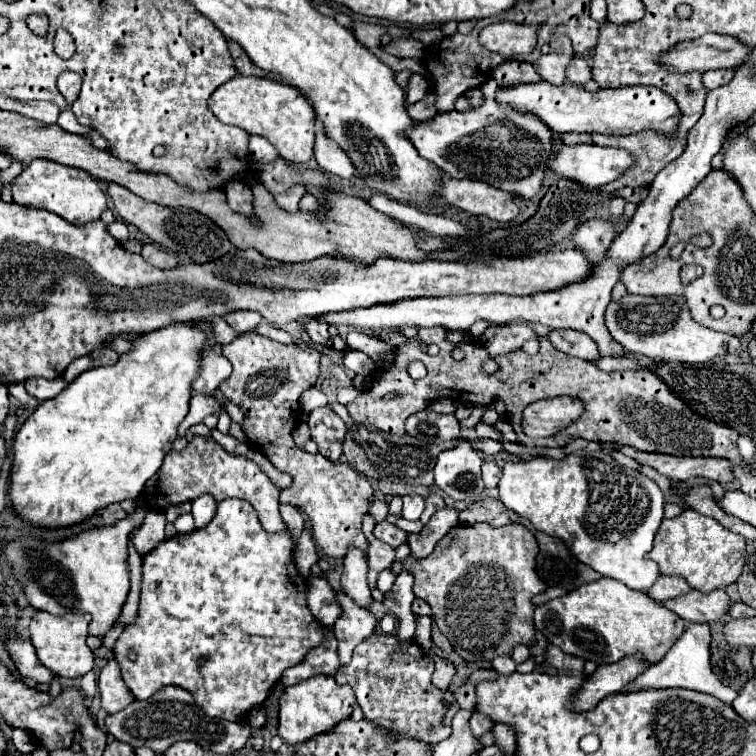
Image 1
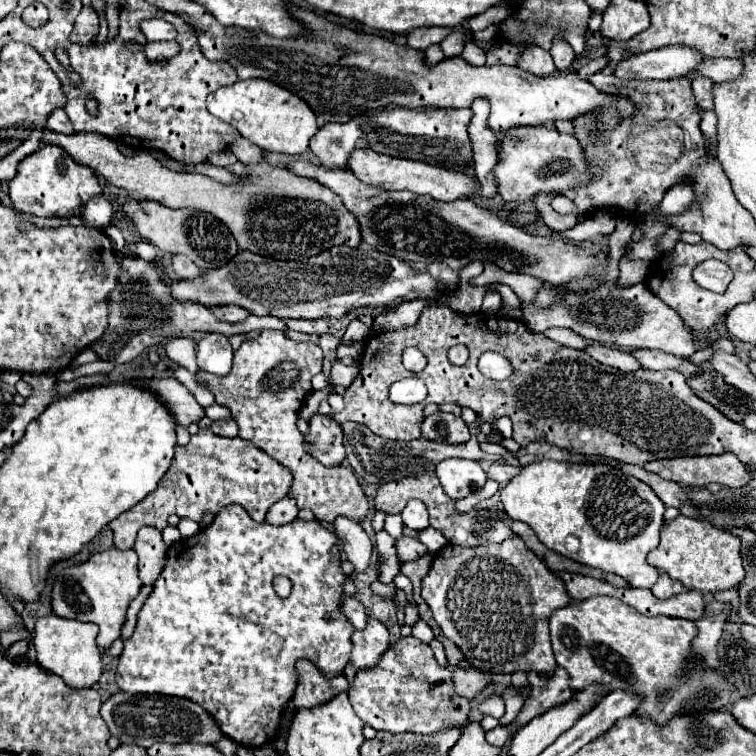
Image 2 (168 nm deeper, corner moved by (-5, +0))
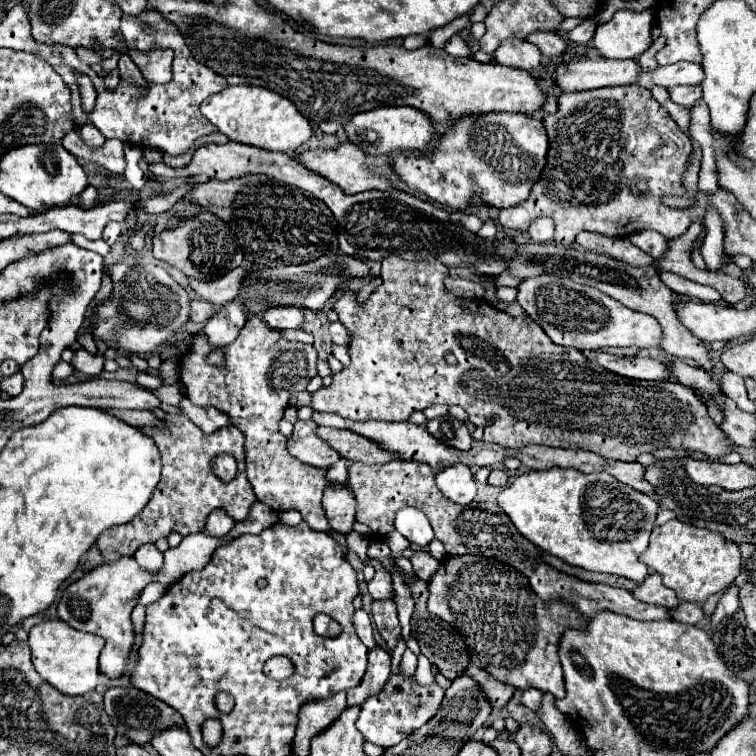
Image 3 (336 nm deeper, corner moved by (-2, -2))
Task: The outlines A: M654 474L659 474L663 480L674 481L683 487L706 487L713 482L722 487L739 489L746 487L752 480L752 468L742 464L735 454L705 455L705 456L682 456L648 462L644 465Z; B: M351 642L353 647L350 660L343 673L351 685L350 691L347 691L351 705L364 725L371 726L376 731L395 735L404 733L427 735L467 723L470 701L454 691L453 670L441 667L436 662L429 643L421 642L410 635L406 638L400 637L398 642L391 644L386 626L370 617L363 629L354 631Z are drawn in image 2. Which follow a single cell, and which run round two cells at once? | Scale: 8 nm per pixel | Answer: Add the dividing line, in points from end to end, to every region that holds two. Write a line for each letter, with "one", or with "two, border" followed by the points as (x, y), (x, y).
A: one
B: two, border (391, 644), (378, 659), (378, 662), (372, 668), (361, 669), (354, 676), (351, 684)

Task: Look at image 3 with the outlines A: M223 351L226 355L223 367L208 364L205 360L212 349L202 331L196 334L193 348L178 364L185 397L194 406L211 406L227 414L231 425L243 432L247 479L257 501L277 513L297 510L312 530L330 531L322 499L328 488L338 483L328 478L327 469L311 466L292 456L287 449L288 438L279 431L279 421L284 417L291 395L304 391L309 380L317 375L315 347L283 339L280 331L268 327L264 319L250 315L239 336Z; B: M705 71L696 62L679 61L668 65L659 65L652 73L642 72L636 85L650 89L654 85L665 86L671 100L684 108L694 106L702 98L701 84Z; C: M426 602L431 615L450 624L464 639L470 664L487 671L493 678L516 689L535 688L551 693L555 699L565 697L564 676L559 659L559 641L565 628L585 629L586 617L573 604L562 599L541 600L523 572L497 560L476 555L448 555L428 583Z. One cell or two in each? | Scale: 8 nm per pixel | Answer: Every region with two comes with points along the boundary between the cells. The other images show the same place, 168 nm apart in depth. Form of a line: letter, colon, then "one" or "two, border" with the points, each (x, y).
A: one
B: two, border (699, 85), (677, 84), (668, 89)
C: one

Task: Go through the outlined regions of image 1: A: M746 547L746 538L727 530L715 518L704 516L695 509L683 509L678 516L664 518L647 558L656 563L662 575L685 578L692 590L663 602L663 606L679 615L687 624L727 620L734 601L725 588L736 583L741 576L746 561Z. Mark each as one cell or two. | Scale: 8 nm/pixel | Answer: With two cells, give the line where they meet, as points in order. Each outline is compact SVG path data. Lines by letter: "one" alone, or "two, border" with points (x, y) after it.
A: two, border (692, 589), (699, 589), (704, 593), (708, 593), (713, 589), (724, 589)

